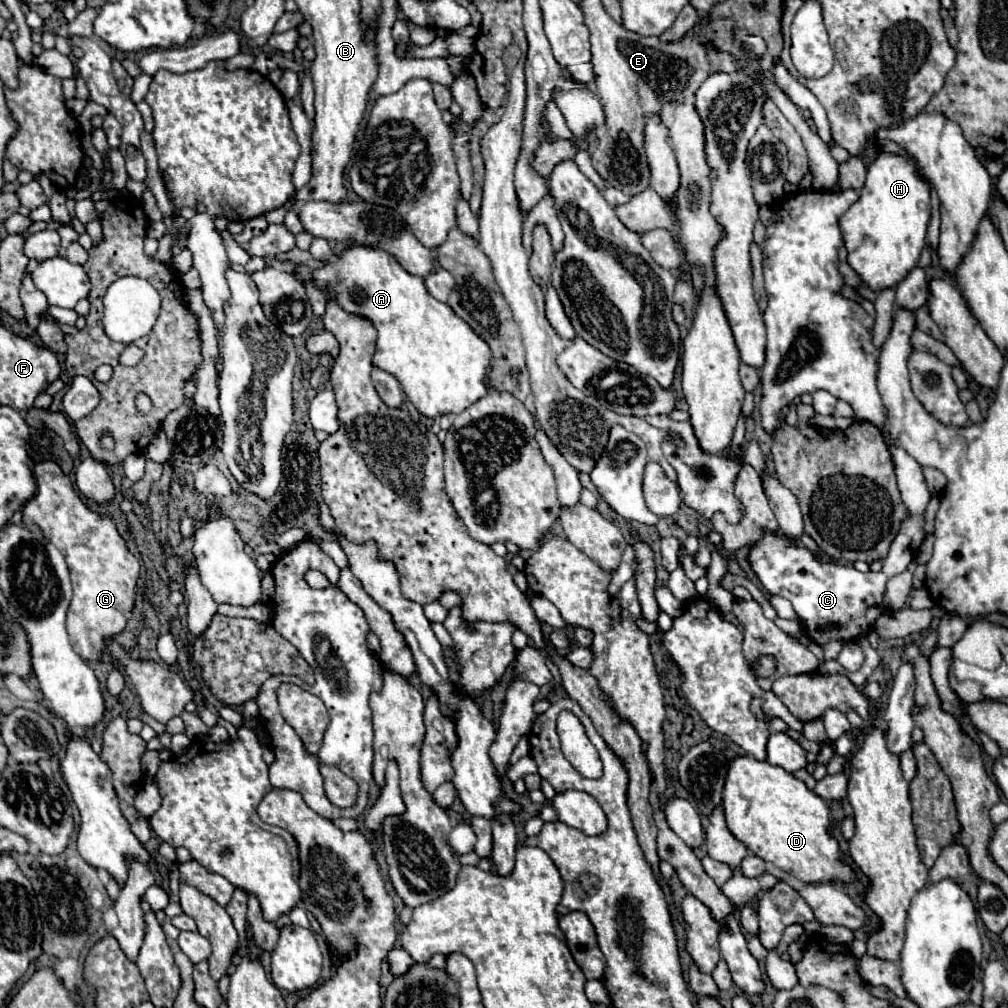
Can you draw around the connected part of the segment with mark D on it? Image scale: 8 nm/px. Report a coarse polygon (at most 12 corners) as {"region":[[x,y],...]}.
{"region":[[735,758],[723,808],[799,882],[851,884],[829,806],[783,768]]}

